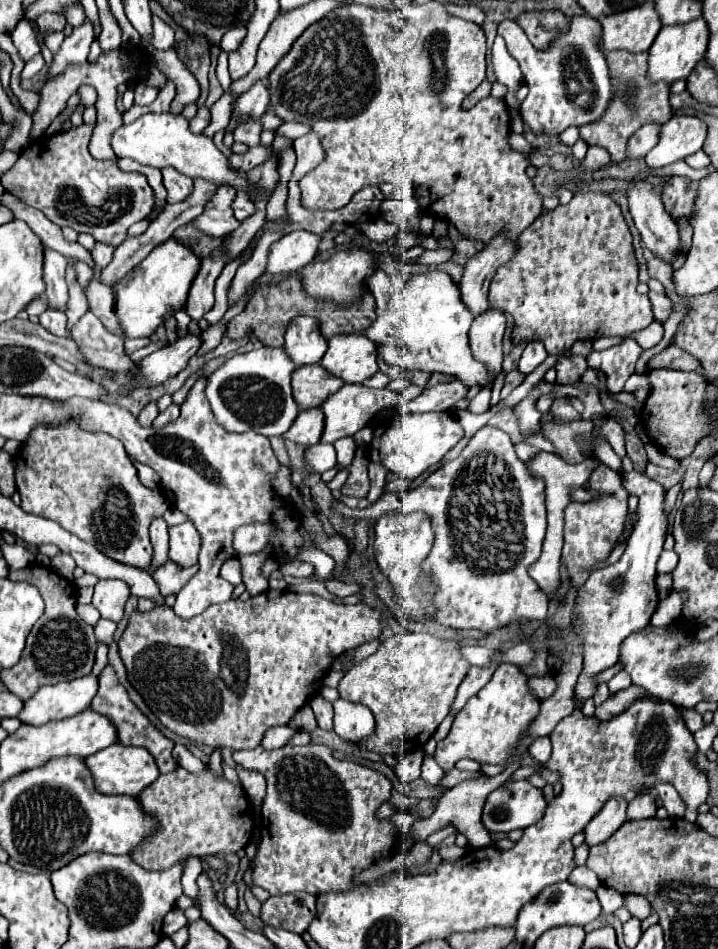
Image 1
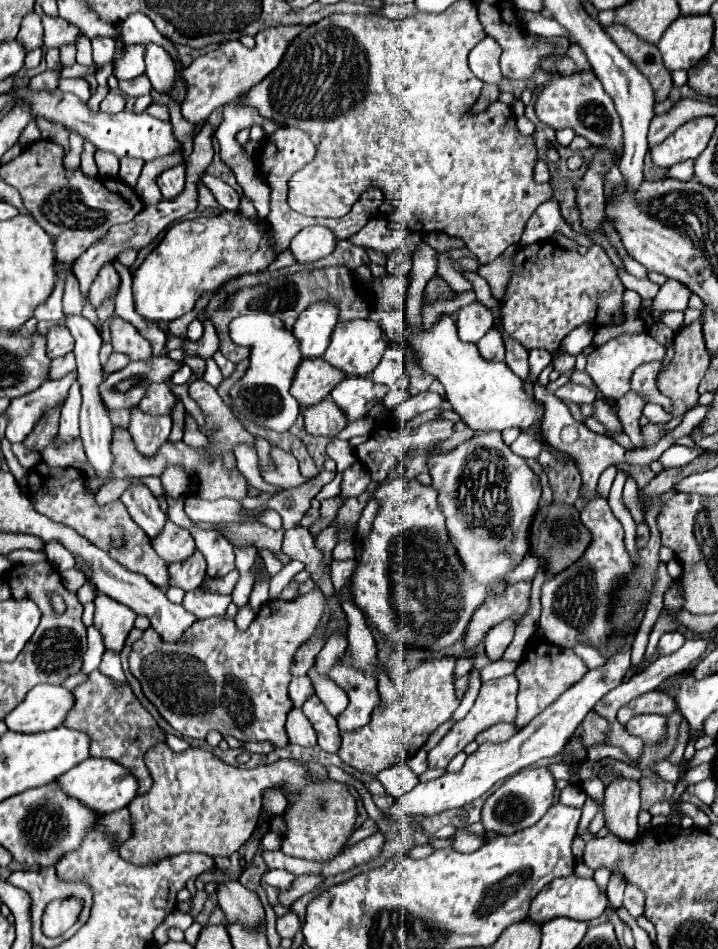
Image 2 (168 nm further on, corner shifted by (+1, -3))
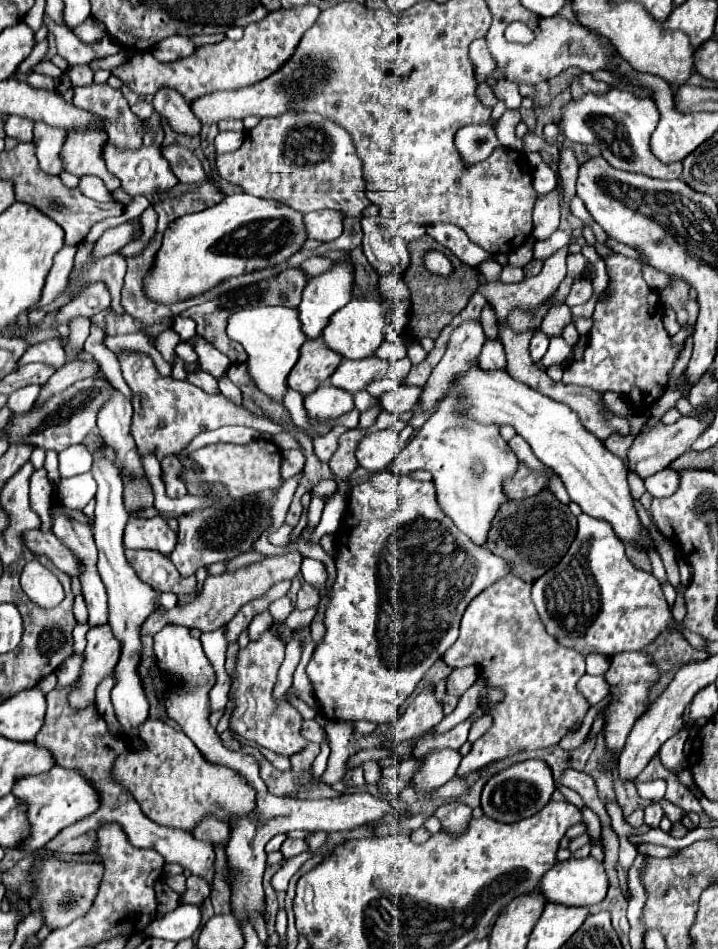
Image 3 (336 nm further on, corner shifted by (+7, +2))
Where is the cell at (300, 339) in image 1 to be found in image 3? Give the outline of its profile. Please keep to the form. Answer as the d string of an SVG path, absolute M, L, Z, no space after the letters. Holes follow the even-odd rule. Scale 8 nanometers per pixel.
M350 258L334 262L326 272L308 280L308 284L302 292L302 302L298 306L300 322L302 322L304 334L308 338L318 338L322 334L324 326L328 324L330 316L352 300L352 288L354 288L354 264L352 264Z

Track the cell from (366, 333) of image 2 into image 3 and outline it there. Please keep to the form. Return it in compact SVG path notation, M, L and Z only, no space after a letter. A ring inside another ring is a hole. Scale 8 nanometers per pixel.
M356 296L344 308L340 308L338 312L334 312L330 316L328 326L322 332L322 338L332 350L338 350L338 354L342 354L344 358L356 360L356 358L372 356L374 350L384 340L382 330L384 330L386 322L388 322L388 312L386 310L390 310L390 304L386 304L386 302L380 302L380 300L374 300L374 298Z

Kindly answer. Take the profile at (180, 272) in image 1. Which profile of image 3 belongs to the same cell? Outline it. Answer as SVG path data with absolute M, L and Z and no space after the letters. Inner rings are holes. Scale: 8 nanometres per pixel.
M246 192L226 196L220 204L206 208L202 212L196 212L196 214L182 216L174 224L170 224L170 228L164 234L158 260L154 262L154 272L146 276L146 294L152 300L164 302L164 304L194 298L232 276L242 276L244 272L272 268L276 264L286 262L292 254L296 254L302 248L306 238L308 234L304 226L304 216L296 212L294 208L286 206L284 202L258 198Z

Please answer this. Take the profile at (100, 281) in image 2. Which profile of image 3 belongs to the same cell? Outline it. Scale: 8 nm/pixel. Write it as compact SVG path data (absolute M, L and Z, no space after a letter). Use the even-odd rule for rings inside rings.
M96 282L96 284L90 284L80 296L76 296L72 304L62 306L54 316L54 320L56 320L56 326L60 326L60 324L68 324L72 318L78 318L78 316L92 318L94 314L106 310L108 306L110 306L110 292L106 284Z

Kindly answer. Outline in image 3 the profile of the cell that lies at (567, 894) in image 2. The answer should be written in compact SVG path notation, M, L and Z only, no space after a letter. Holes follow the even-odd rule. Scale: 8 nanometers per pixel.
M586 856L582 860L578 858L568 858L564 862L556 862L554 868L550 868L550 872L546 872L546 876L540 882L540 890L544 892L548 902L554 904L564 904L564 906L592 906L604 900L606 892L608 892L608 876L606 876L606 868L602 862L598 862L592 856Z

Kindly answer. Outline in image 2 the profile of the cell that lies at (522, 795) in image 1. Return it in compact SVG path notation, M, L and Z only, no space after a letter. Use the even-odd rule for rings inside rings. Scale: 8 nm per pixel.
M546 767L538 769L524 769L510 779L504 781L502 787L498 787L484 803L482 807L482 825L494 833L512 835L516 831L522 831L534 823L540 821L540 817L548 811L552 805L552 791L554 791L554 777Z

